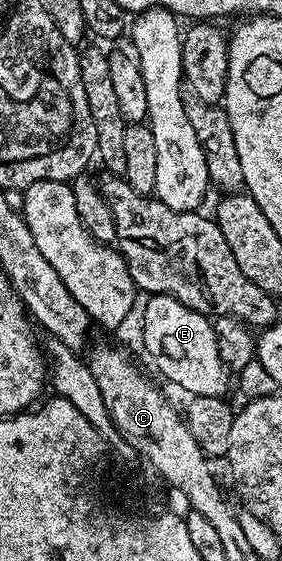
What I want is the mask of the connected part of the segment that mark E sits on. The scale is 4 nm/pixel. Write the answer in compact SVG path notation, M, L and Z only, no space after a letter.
M151 294L142 310L142 342L154 366L174 386L187 390L187 395L222 398L228 371L216 348L214 323L205 314L196 312L167 294Z

